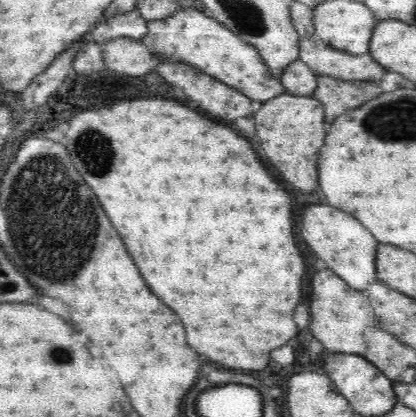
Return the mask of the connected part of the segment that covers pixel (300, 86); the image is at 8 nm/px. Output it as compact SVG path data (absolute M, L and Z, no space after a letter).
M301 59L290 62L280 74L280 82L295 96L311 97L317 86L316 73Z

